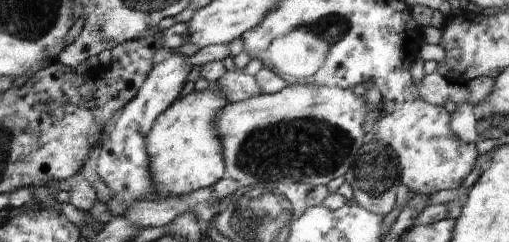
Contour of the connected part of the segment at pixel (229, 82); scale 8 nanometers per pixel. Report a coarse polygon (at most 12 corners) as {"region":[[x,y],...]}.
{"region":[[226,71],[215,85],[229,103],[263,93],[254,75]]}

